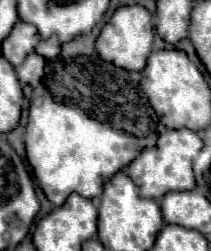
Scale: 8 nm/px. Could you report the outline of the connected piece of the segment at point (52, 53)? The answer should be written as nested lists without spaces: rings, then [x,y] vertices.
[[[50,37],[50,39],[44,39],[38,43],[38,49],[36,49],[38,55],[46,57],[46,59],[54,59],[60,55],[60,41],[56,37]]]

